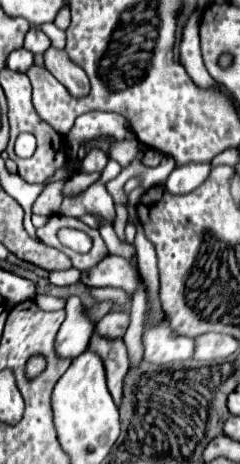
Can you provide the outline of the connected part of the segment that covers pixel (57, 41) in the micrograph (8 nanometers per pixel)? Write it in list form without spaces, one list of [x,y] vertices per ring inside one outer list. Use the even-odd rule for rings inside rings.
[[[47,24],[45,26],[45,34],[49,36],[49,40],[51,40],[51,44],[55,48],[63,48],[65,46],[65,32],[59,30],[55,24]]]

